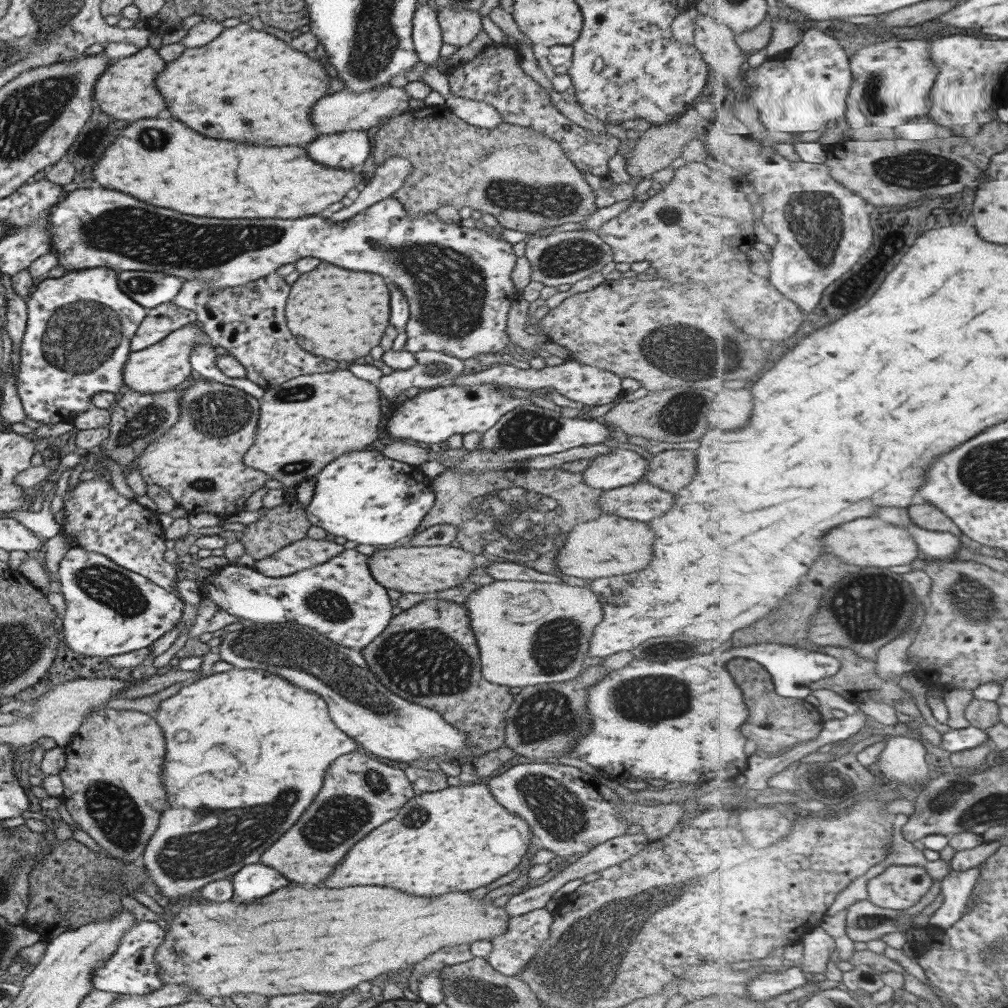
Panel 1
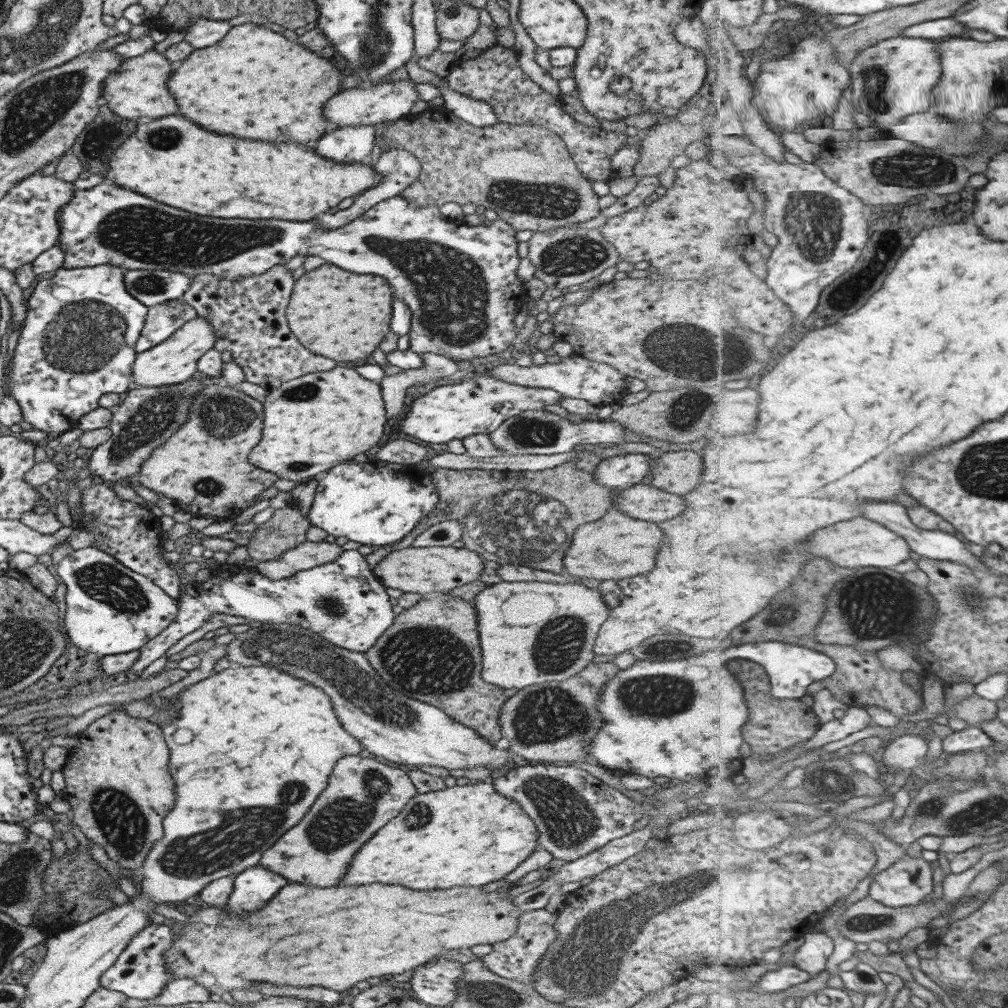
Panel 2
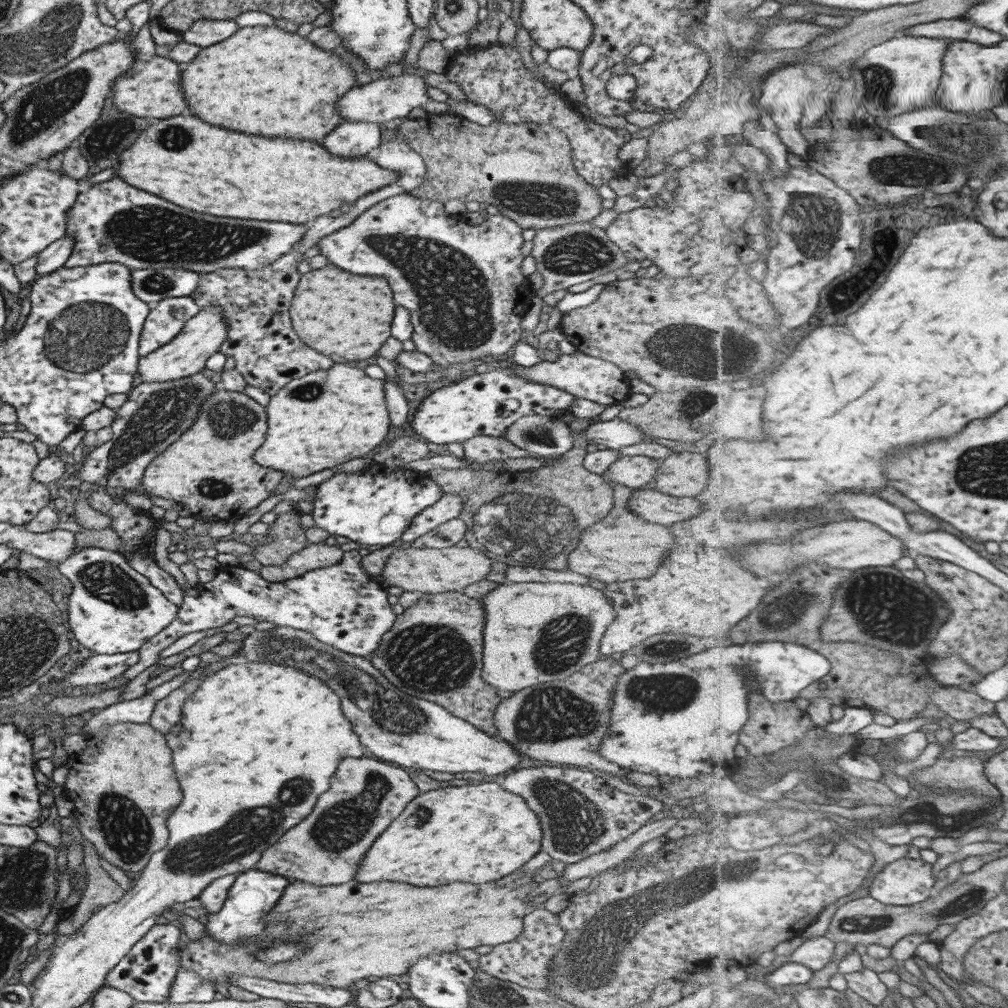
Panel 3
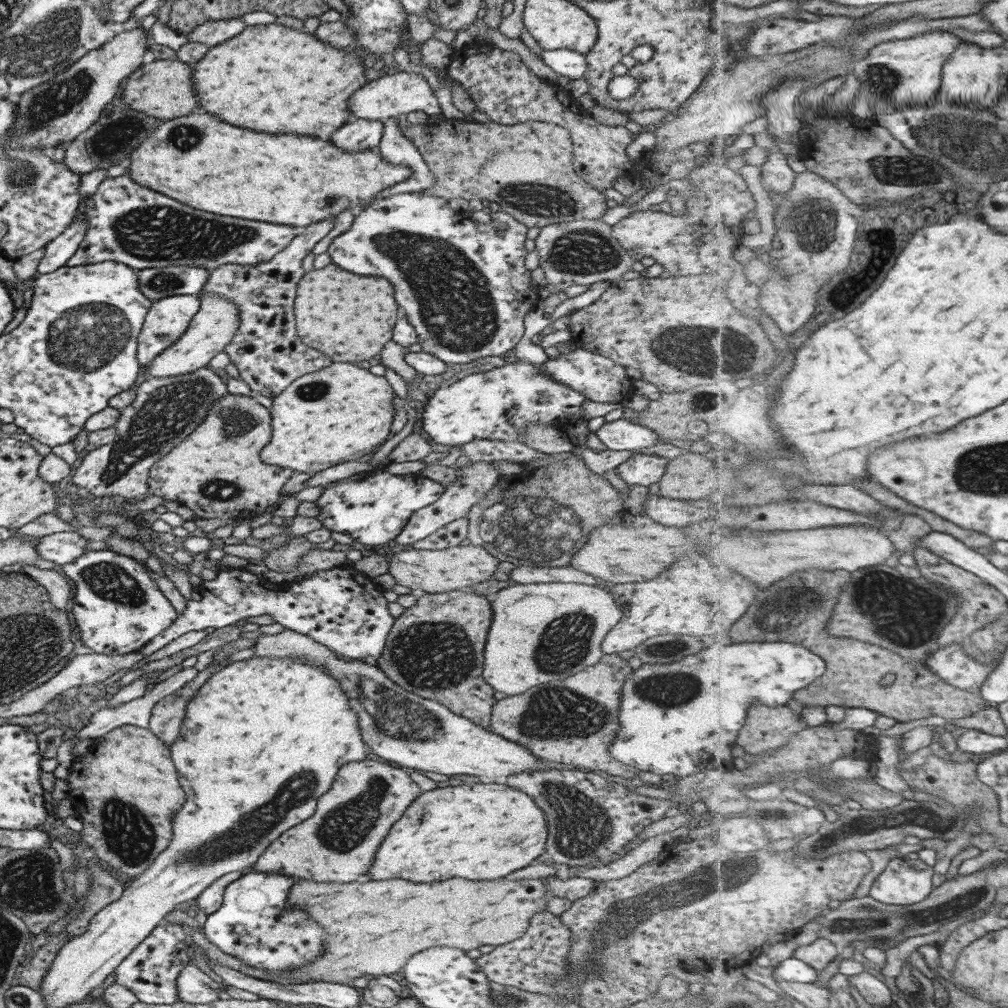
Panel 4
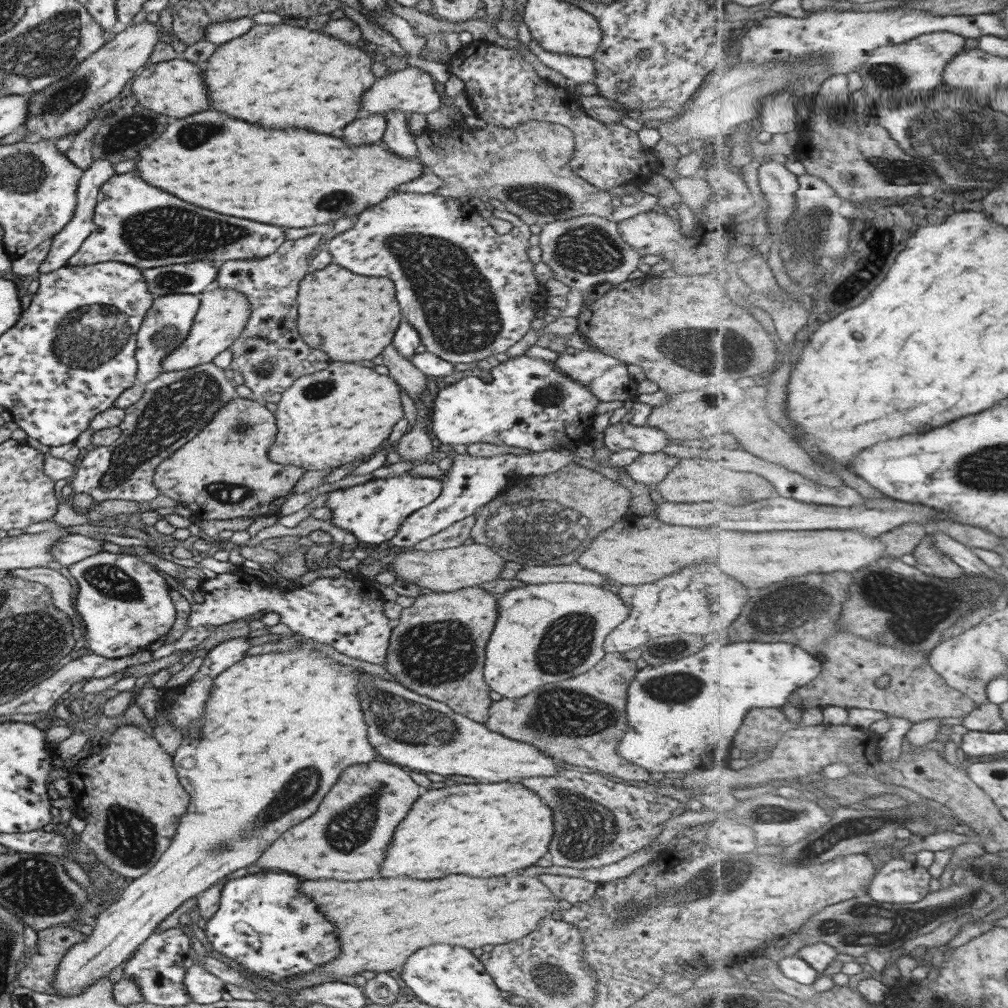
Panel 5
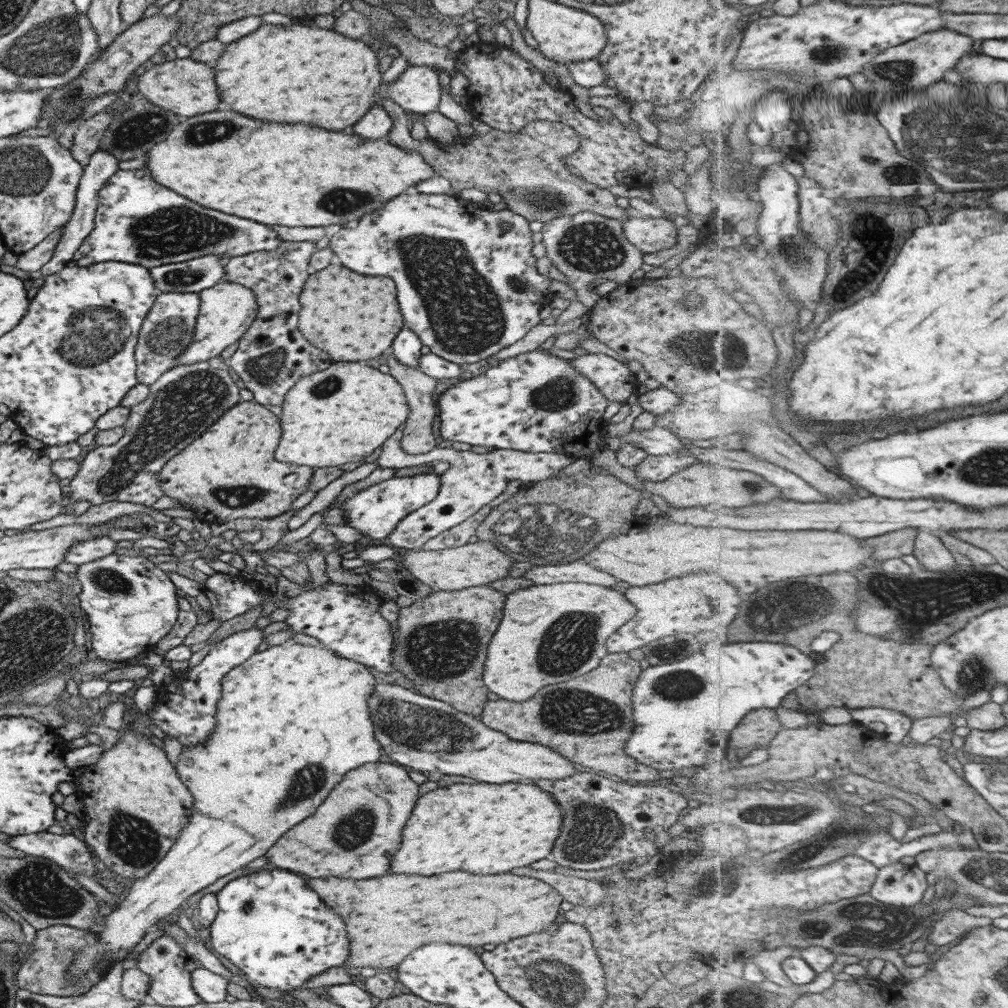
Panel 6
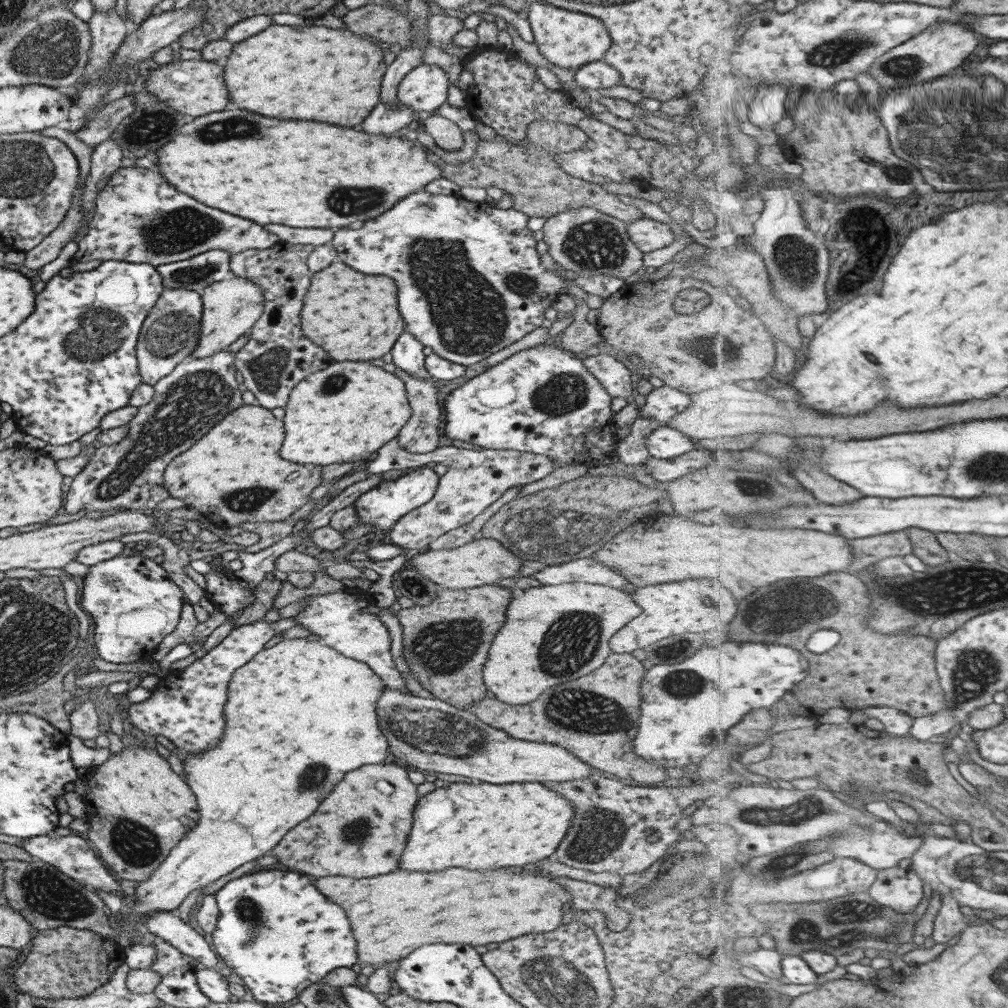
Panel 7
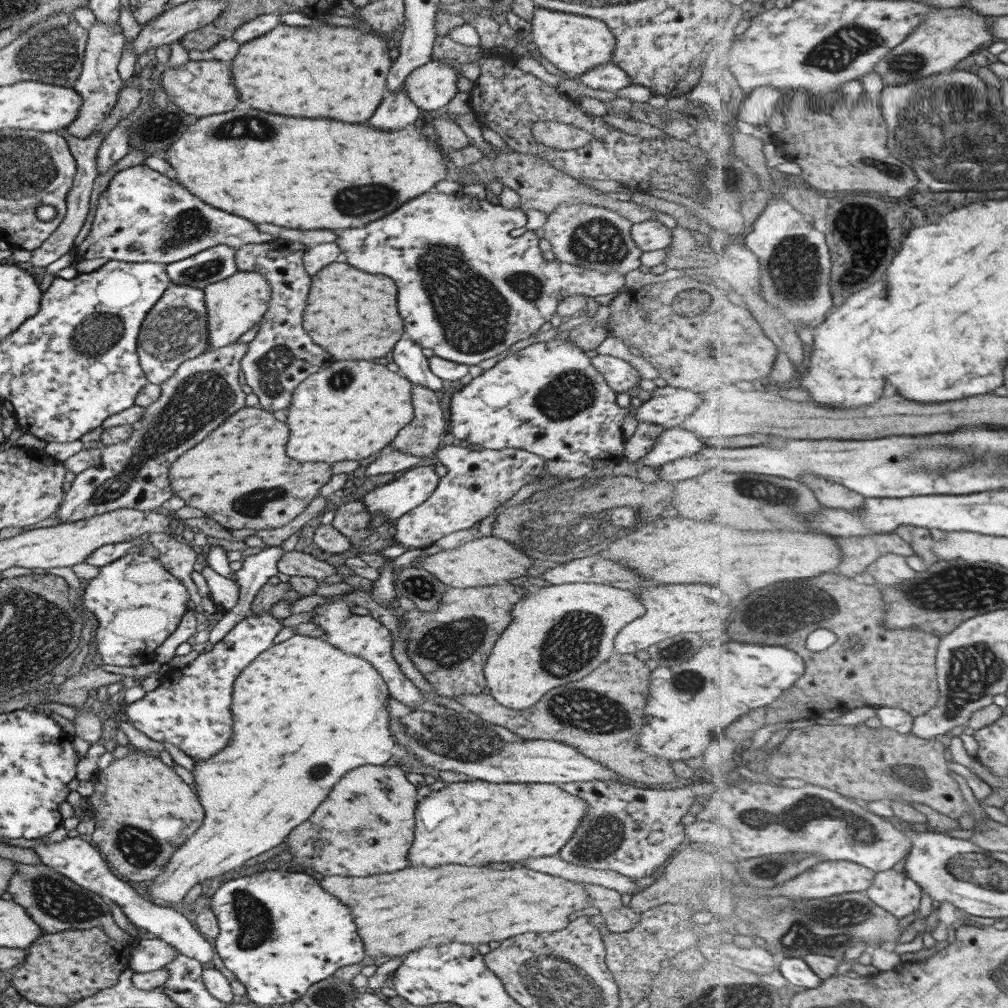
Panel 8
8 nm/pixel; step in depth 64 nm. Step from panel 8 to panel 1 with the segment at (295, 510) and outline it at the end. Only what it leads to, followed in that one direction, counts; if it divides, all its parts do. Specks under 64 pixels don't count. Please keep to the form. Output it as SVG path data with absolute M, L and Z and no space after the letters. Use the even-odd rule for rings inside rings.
M198 379L186 388L179 404L179 419L151 443L148 443L136 460L136 466L146 484L157 484L167 490L177 504L189 515L212 512L220 517L244 510L246 500L253 492L270 480L261 470L252 470L242 464L242 456L248 452L256 438L259 418L259 400L234 386Z

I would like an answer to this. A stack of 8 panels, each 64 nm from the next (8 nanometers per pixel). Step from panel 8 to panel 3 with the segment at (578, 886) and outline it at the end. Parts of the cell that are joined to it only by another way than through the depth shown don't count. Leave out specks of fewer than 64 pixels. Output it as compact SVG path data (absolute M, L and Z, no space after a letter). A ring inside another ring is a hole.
M533 880L524 886L513 883L510 886L500 886L500 888L496 888L492 882L484 886L452 882L448 886L436 886L436 888L428 888L428 886L416 888L402 882L370 882L370 884L348 882L340 886L314 886L306 882L294 882L284 890L282 898L264 916L264 920L270 926L274 924L290 926L294 920L294 936L292 932L288 932L286 940L300 938L306 942L306 948L302 948L302 954L298 958L276 964L260 962L256 960L254 954L262 948L268 948L268 942L266 942L268 938L264 938L264 934L254 938L242 938L242 940L236 940L236 946L228 946L212 938L205 931L200 939L190 941L184 938L184 946L178 949L180 970L169 988L167 1001L172 1004L210 1002L214 1000L214 994L217 992L215 986L233 985L229 974L254 976L286 984L314 983L334 988L351 988L354 982L362 978L375 979L392 976L392 974L404 974L417 960L429 954L457 951L462 948L475 949L480 945L495 947L520 936L523 918L533 910L527 898L538 886L540 886L540 880Z

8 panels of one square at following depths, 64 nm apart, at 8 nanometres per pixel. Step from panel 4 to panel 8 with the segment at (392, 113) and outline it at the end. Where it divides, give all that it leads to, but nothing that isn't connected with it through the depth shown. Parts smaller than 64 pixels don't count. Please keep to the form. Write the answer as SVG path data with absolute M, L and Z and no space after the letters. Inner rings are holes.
M431 60L424 66L420 66L413 70L401 85L405 95L420 109L423 111L436 110L445 108L447 102L452 100L452 97L456 94L460 88L458 88L457 78L460 76L460 72L457 72L456 68L447 66L445 63L438 60Z

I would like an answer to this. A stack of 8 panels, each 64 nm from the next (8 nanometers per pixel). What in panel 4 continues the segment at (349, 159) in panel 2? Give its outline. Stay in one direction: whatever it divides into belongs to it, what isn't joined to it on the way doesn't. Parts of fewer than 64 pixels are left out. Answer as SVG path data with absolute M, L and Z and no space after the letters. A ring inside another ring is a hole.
M356 120L336 130L330 140L334 142L334 146L346 152L375 149L381 141L383 128L383 122L380 120Z

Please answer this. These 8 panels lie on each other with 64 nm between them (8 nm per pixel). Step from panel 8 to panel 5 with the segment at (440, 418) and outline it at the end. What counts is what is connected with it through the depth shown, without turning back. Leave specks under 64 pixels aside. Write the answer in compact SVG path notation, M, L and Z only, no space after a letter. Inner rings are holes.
M388 344L382 352L382 360L384 366L388 366L389 374L401 388L406 390L406 394L414 401L418 409L418 421L406 436L397 444L397 452L399 452L401 460L418 463L427 455L434 453L433 436L428 434L428 420L430 409L427 409L420 396L426 390L430 377L426 376L421 370L418 370L408 359L405 359L397 348L392 344Z

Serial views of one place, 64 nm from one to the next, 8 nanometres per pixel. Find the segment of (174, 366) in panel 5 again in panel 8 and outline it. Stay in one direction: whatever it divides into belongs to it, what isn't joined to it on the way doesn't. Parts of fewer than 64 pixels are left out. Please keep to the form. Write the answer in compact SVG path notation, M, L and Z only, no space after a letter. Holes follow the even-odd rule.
M236 272L232 276L206 286L204 303L208 313L208 350L228 346L259 324L268 310L272 289L264 275L252 272Z

